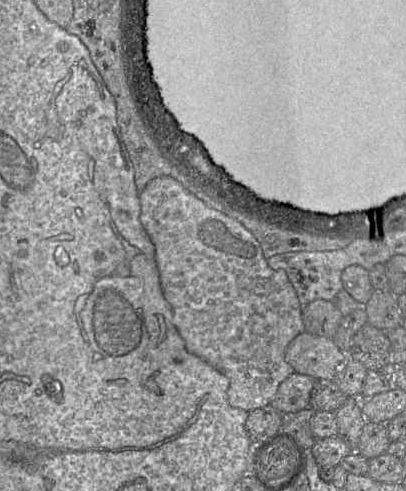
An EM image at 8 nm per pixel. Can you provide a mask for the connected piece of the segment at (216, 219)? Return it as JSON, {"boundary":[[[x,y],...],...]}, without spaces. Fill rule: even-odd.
{"boundary":[[[163,176],[151,180],[143,191],[140,192],[139,200],[139,219],[154,246],[162,291],[172,309],[173,324],[184,340],[186,349],[190,353],[202,358],[229,379],[227,397],[230,406],[249,412],[268,405],[275,396],[279,385],[295,372],[292,366],[285,361],[285,350],[297,335],[305,331],[302,306],[285,271],[283,269],[273,270],[269,267],[258,241],[239,222],[210,208],[173,178]]]}

